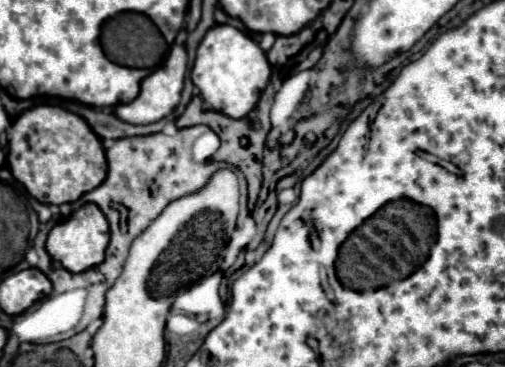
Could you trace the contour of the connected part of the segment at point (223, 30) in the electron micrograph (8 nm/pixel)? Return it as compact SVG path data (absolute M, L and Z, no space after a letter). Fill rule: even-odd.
M217 24L205 34L191 68L191 80L199 88L202 99L207 100L213 110L229 118L245 118L255 108L270 77L271 65L259 44L227 24Z

